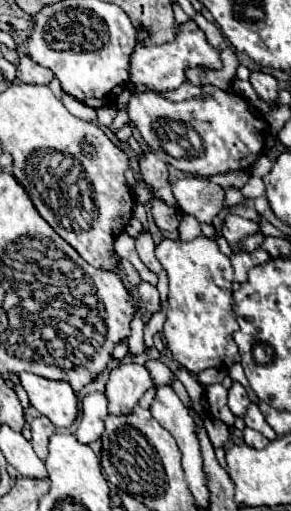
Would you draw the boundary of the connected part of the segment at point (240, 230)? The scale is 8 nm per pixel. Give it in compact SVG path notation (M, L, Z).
M228 215L228 217L224 217L222 227L220 227L222 237L224 237L232 247L238 245L244 237L248 237L248 235L252 235L252 233L256 233L256 231L260 231L258 223L254 223L254 221L250 221L250 219L242 219L242 217L238 217L238 215Z

